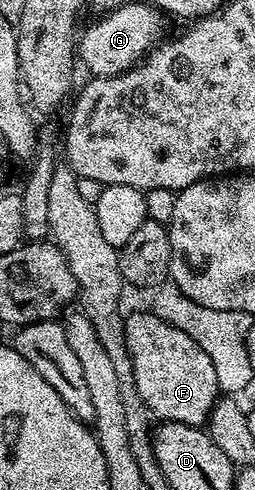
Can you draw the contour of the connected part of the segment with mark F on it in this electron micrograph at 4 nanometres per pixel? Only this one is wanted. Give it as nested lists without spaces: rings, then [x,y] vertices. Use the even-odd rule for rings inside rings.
[[[139,312],[124,319],[126,344],[134,364],[134,384],[138,396],[146,404],[149,415],[160,422],[177,422],[187,426],[203,427],[212,417],[216,399],[221,397],[218,376],[214,373],[214,363],[210,357],[181,328],[160,319],[153,312]]]

